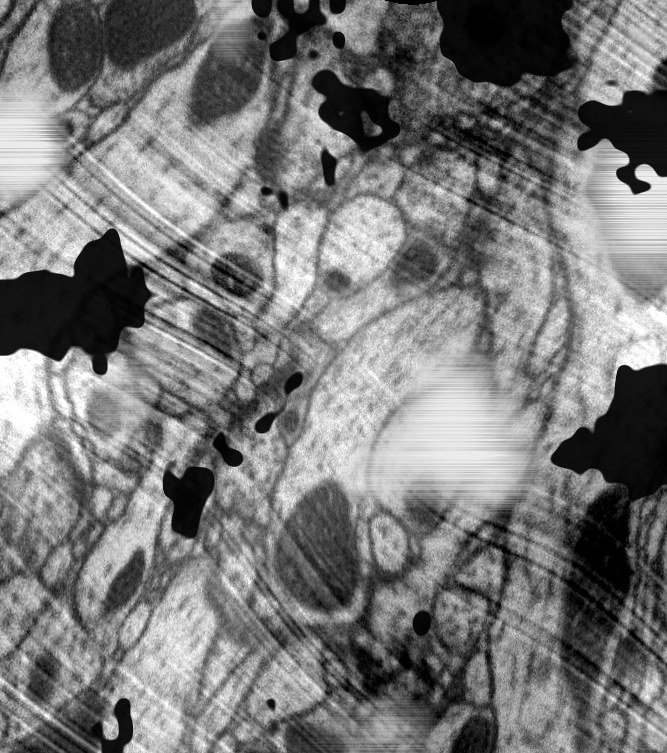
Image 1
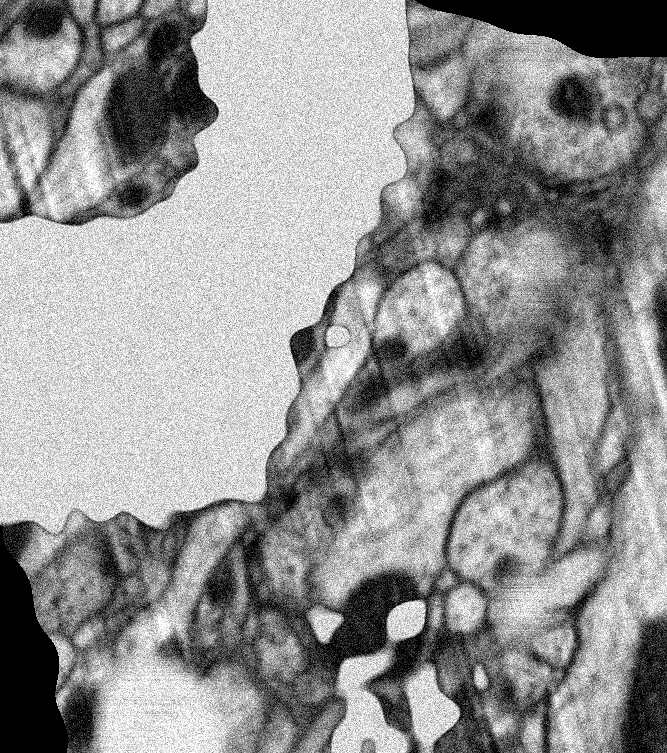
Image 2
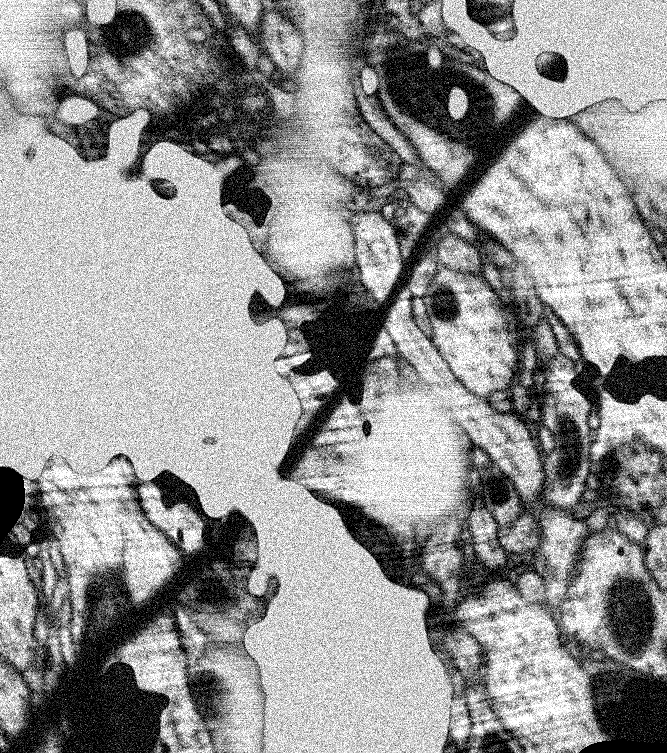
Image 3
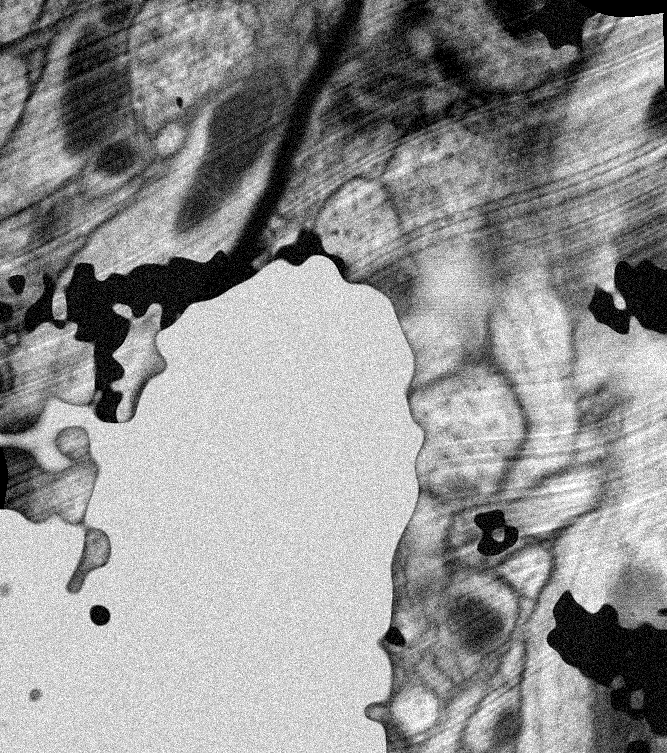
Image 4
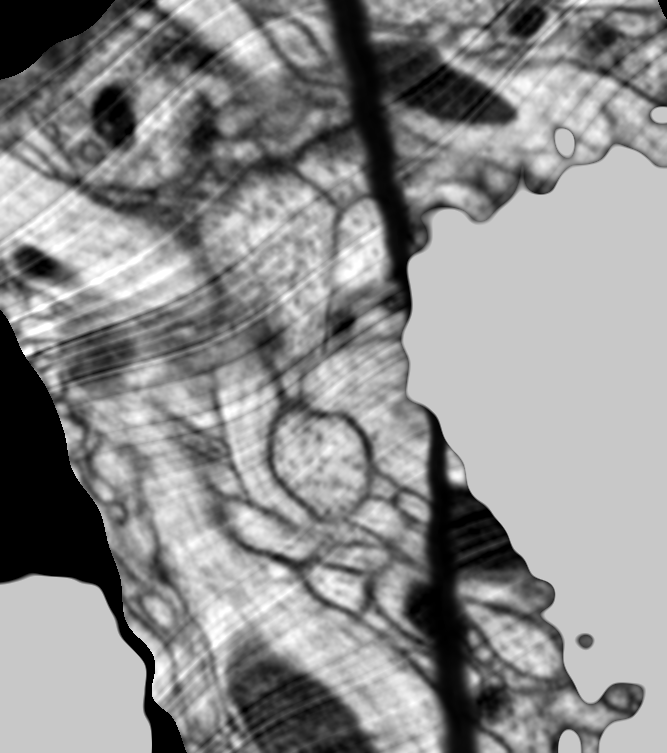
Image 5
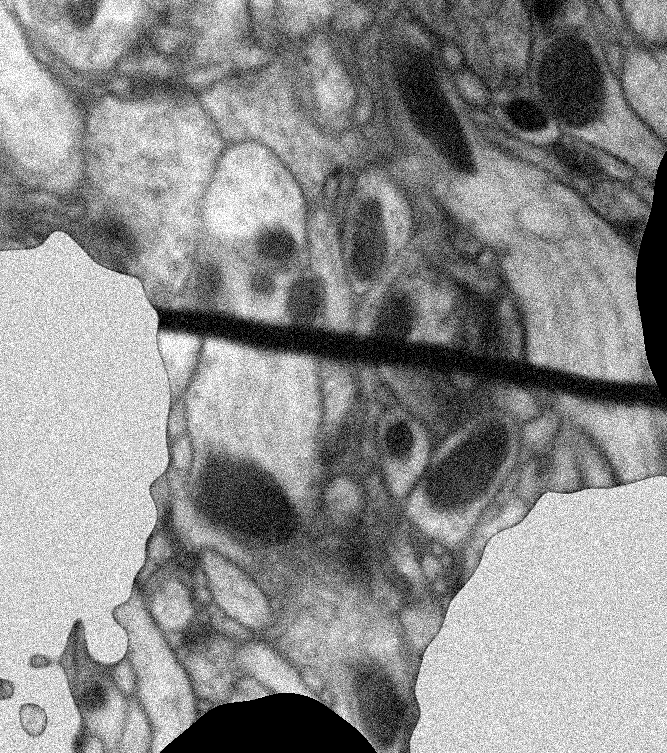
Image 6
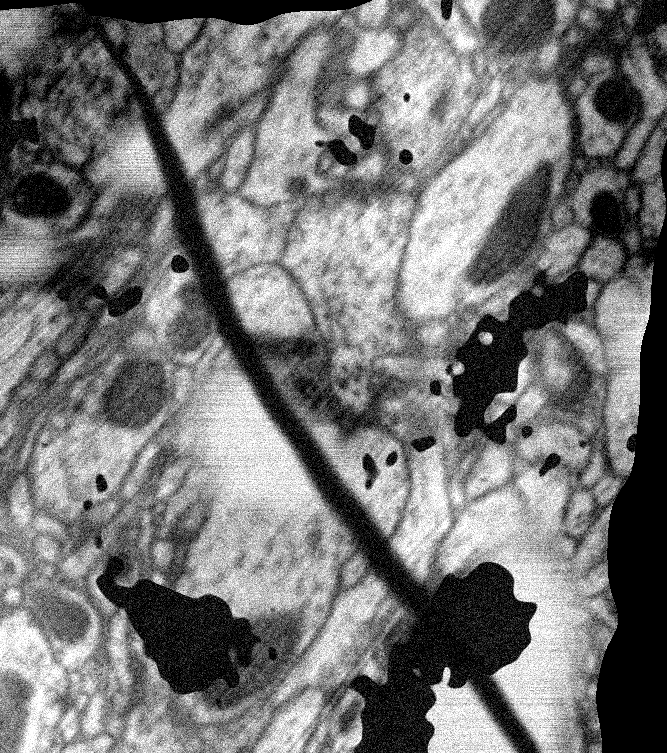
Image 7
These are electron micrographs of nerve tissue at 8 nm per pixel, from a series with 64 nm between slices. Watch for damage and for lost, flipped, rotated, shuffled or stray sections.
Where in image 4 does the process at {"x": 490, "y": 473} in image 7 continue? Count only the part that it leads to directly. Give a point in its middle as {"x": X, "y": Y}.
{"x": 586, "y": 449}

